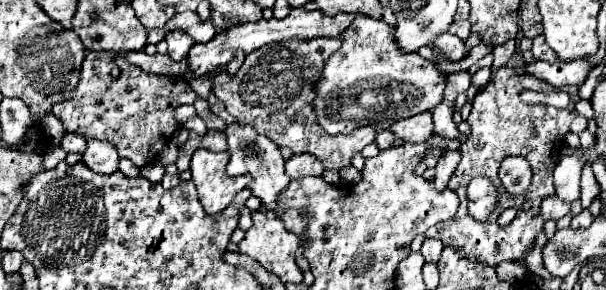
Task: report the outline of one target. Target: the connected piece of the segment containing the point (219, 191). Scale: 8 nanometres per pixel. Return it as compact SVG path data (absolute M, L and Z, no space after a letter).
M198 149L192 155L192 181L198 189L198 199L208 215L216 215L226 209L234 195L252 183L250 175L228 177L224 171L228 159L230 155L226 151L214 153L208 149Z

